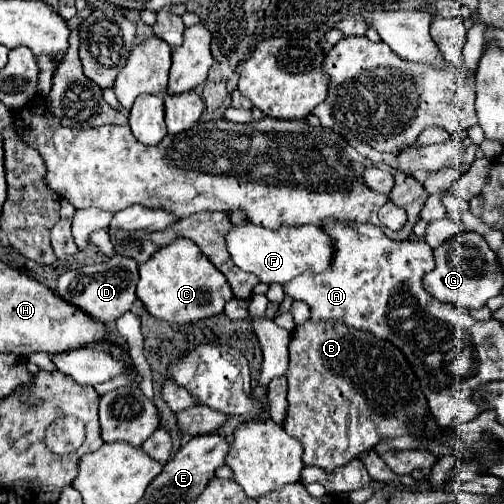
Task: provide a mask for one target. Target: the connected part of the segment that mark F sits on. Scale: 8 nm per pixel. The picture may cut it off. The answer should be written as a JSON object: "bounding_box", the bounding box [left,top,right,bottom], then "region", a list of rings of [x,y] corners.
{"bounding_box":[225,219,333,283],"region":[[[245,219],[241,225],[233,225],[233,229],[225,235],[227,251],[233,257],[233,263],[247,273],[259,277],[261,283],[289,283],[293,277],[301,275],[307,269],[325,271],[333,259],[333,243],[331,239],[315,225],[301,227],[279,227],[267,229]]]}

